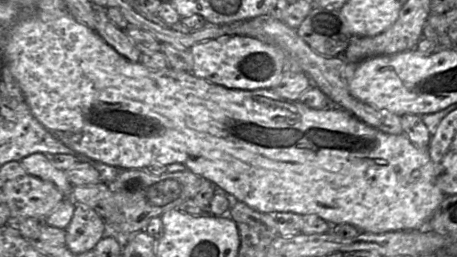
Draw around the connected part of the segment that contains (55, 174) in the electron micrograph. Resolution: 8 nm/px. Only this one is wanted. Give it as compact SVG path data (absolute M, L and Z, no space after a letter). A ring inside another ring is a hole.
M33 153L23 158L21 163L28 174L52 182L65 199L72 199L73 185L68 181L64 171L52 165L47 155Z

